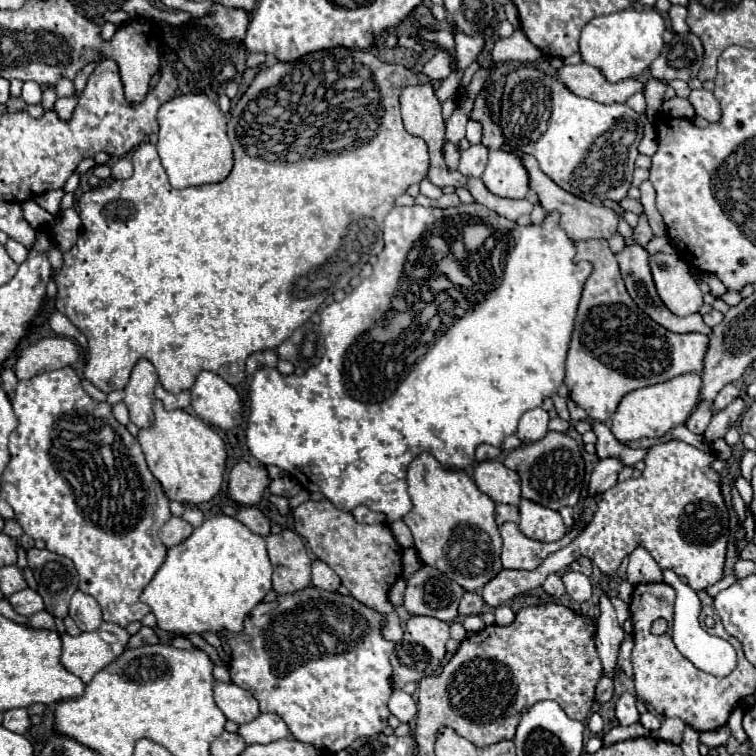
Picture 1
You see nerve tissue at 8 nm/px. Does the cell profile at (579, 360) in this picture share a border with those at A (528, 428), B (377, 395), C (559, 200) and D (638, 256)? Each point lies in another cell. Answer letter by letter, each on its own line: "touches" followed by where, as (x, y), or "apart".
A: apart
B: touches (577, 306)
C: touches (592, 238)
D: touches (645, 312)

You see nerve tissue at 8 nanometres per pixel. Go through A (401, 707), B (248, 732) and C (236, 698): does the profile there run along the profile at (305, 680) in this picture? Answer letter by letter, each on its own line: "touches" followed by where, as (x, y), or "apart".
A: touches (388, 701)
B: touches (282, 720)
C: touches (250, 694)

